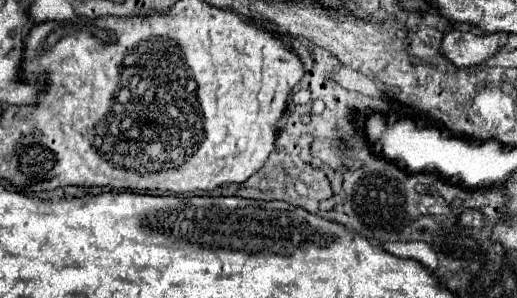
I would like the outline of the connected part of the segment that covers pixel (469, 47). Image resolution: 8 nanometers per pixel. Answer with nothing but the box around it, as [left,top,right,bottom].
[442,30,500,66]

